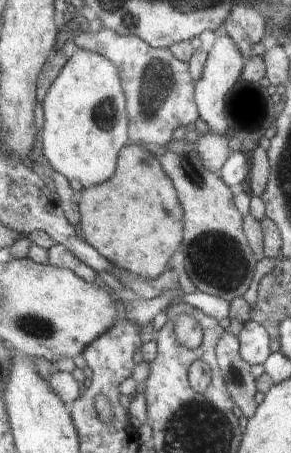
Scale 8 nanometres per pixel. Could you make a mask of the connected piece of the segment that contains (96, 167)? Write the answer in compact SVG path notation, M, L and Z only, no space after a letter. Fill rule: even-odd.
M77 48L65 62L57 79L47 90L42 101L44 127L39 133L40 157L49 163L55 172L62 173L69 181L79 181L84 189L103 183L117 171L118 154L129 141L130 120L127 113L127 91L124 90L123 75L110 59L99 52Z

